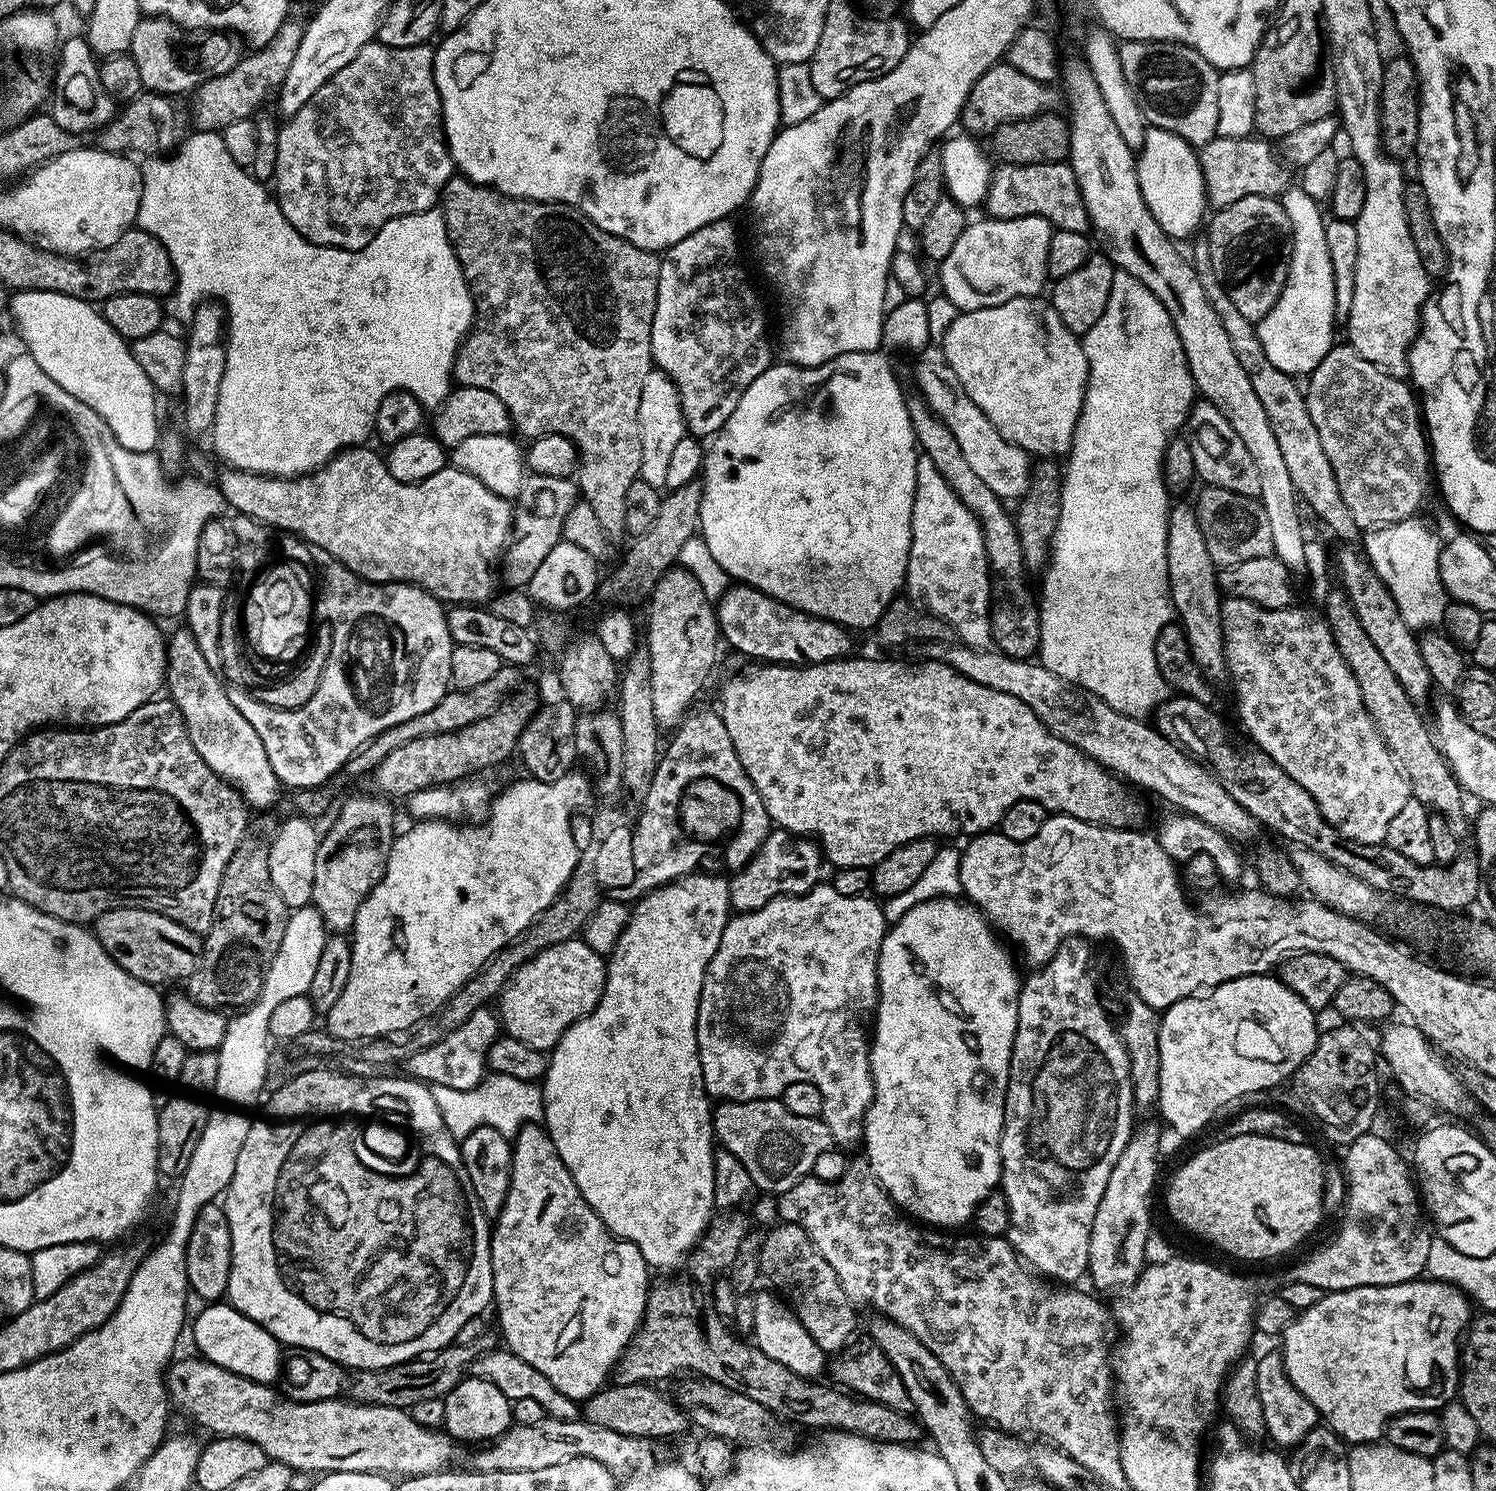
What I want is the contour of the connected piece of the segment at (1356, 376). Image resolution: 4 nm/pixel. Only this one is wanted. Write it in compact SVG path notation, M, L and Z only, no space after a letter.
M1347 342L1332 347L1326 358L1318 362L1309 380L1310 390L1306 399L1310 418L1318 430L1318 438L1322 438L1326 458L1330 458L1330 466L1334 466L1338 490L1342 490L1342 498L1346 506L1350 506L1354 522L1361 530L1371 530L1413 519L1428 492L1428 480L1430 484L1430 445L1413 389L1401 377L1384 372L1374 366L1374 362L1366 362L1366 358L1362 358L1362 354Z

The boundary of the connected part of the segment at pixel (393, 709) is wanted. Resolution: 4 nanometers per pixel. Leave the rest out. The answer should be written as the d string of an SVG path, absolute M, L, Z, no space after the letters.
M317 551L315 555L317 566L324 568L324 581L320 584L320 592L318 588L318 599L315 601L314 608L319 615L321 612L326 619L332 620L332 625L330 625L332 645L330 646L328 661L322 670L322 678L318 682L318 690L314 690L310 702L306 702L297 708L275 708L269 704L263 704L260 700L255 700L245 688L239 688L237 684L225 683L224 686L226 698L230 698L234 710L238 710L238 714L242 714L242 718L246 718L246 722L250 722L250 726L254 726L258 739L266 750L266 758L270 758L270 766L274 766L274 774L279 778L285 789L316 790L324 786L320 784L326 783L335 772L339 773L344 765L348 763L348 759L355 752L360 751L364 745L369 744L378 734L382 734L382 730L386 730L390 726L398 726L398 722L406 722L410 718L424 713L425 710L430 710L430 706L434 706L434 702L441 700L450 691L452 683L451 654L454 645L448 630L446 608L441 601L430 595L419 584L371 584L370 581L363 580L361 576L353 574L349 568L343 568L342 565L336 563L336 560L330 554Z

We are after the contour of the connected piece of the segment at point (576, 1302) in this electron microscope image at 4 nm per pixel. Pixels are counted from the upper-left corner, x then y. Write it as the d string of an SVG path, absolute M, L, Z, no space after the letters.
M527 1124L521 1132L516 1133L511 1141L511 1146L512 1177L510 1186L506 1194L506 1202L502 1206L499 1216L495 1217L494 1227L490 1232L492 1237L492 1298L496 1316L500 1319L501 1333L499 1332L499 1335L502 1340L502 1335L504 1335L504 1340L508 1343L505 1344L507 1351L522 1358L522 1362L530 1362L530 1366L534 1366L534 1370L538 1370L538 1374L546 1374L548 1381L558 1390L562 1390L562 1394L566 1394L566 1398L577 1402L585 1402L584 1400L588 1399L591 1401L609 1383L614 1369L620 1363L620 1357L628 1349L628 1345L636 1337L636 1331L644 1323L644 1311L650 1291L650 1283L648 1284L650 1269L644 1260L642 1250L638 1250L638 1246L634 1246L629 1240L621 1240L613 1236L612 1231L602 1222L602 1218L598 1218L596 1211L588 1205L586 1198L578 1190L570 1170L562 1162L554 1142L543 1127Z

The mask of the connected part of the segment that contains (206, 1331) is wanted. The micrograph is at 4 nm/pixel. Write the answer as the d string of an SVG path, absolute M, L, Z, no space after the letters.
M212 1302L196 1316L196 1321L191 1321L190 1332L192 1328L192 1340L196 1343L196 1348L203 1359L208 1360L212 1364L222 1366L226 1370L230 1370L234 1374L238 1374L242 1378L250 1378L259 1384L275 1385L282 1376L282 1356L280 1360L281 1341L274 1339L268 1331L262 1326L258 1326L258 1322L254 1322L250 1318L246 1318L237 1309L233 1308L227 1302Z

